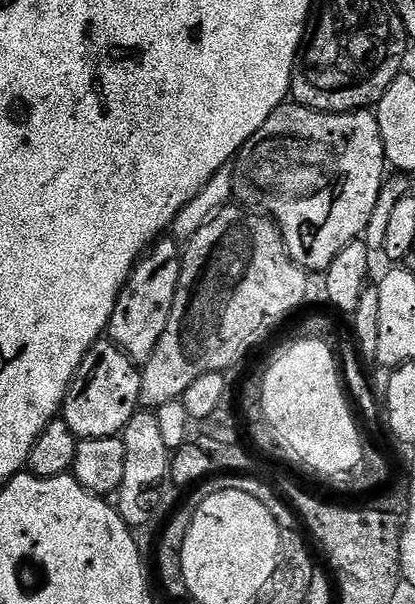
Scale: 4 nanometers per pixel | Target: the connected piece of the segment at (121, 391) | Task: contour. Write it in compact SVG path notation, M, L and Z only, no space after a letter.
M108 338L96 340L87 350L79 370L65 396L63 419L71 426L78 441L91 438L120 437L127 422L139 411L141 368L119 345Z

